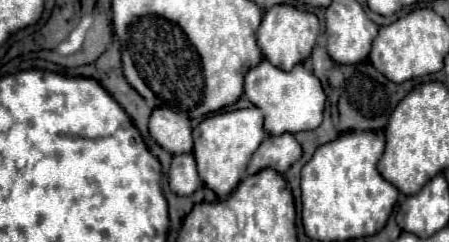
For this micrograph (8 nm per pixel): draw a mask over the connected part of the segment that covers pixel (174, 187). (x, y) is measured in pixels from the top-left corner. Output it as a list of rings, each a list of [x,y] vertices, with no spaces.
[[[178,154],[172,158],[168,182],[170,182],[170,190],[178,196],[190,196],[196,192],[196,188],[202,182],[198,178],[192,154]]]

